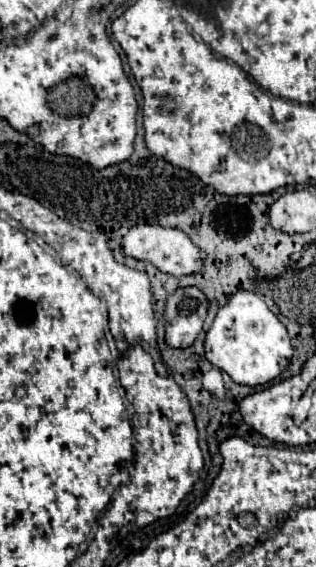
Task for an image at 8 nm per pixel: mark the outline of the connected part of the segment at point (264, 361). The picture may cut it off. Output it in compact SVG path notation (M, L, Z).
M238 291L218 311L214 325L206 333L206 359L226 371L240 385L264 385L276 379L292 359L292 345L286 327L270 311L270 307L250 291Z

